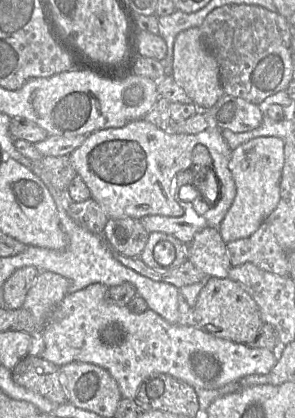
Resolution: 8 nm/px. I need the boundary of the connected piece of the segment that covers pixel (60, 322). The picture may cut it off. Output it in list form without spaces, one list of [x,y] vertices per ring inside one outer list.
[[[96,283],[68,293],[53,309],[41,330],[44,351],[40,357],[62,367],[72,362],[91,363],[107,370],[116,381],[122,398],[136,399],[140,384],[151,374],[169,374],[192,387],[218,389],[253,374],[269,374],[278,360],[279,350],[252,348],[246,344],[213,336],[191,325],[170,323],[148,309],[140,314],[108,301],[108,287]]]

